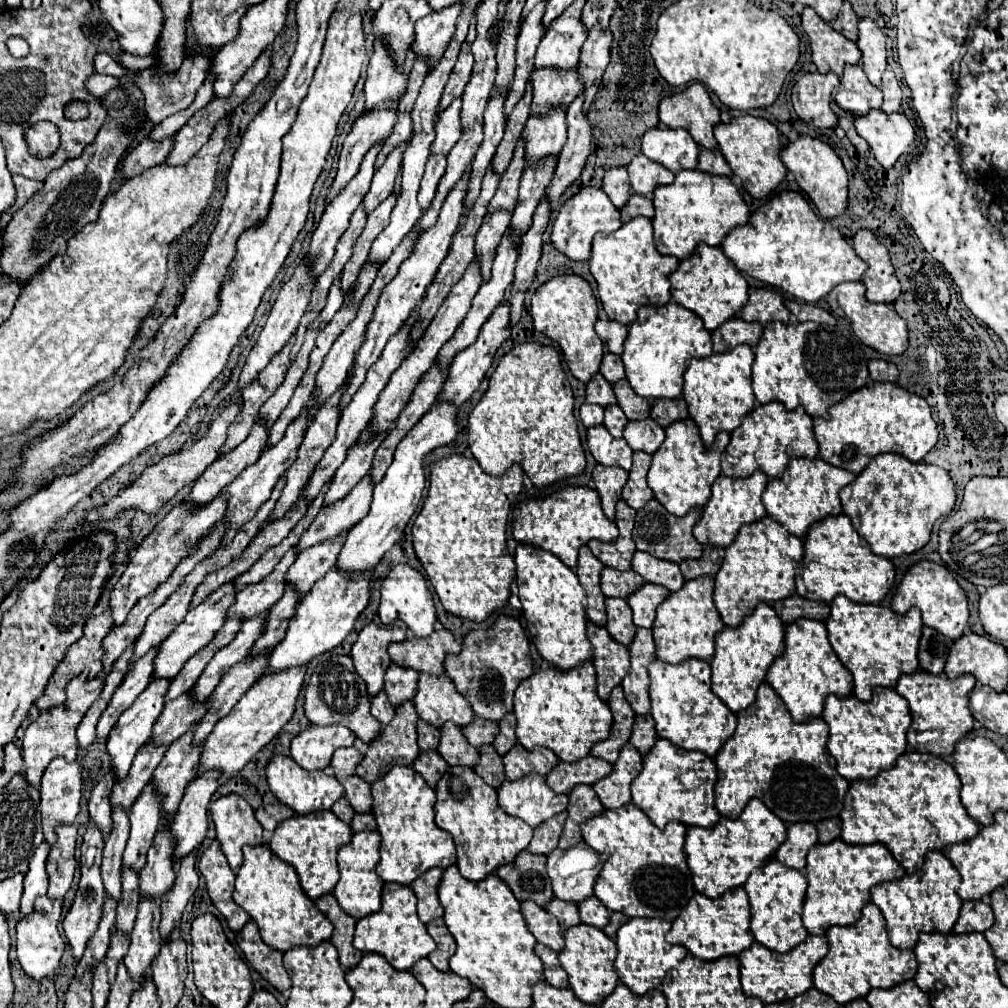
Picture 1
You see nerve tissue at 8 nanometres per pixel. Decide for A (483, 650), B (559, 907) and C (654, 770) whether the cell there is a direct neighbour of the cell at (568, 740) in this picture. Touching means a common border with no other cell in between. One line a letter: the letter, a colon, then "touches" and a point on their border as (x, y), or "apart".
A: touches (517, 687)
B: apart
C: apart

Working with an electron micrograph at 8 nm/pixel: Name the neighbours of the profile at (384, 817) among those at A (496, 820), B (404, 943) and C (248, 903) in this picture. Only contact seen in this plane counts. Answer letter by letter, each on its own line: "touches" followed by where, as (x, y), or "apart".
A: touches (441, 828)
B: touches (397, 883)
C: apart

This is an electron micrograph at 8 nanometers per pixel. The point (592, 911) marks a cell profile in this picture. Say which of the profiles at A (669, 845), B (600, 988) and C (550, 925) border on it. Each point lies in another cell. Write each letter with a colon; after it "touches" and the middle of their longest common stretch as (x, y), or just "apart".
A: touches (602, 902)
B: touches (592, 925)
C: apart

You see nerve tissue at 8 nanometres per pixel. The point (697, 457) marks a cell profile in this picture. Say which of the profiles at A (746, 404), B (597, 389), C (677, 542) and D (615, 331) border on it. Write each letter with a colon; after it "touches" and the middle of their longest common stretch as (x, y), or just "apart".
A: touches (701, 436)
B: apart
C: touches (673, 513)
D: apart

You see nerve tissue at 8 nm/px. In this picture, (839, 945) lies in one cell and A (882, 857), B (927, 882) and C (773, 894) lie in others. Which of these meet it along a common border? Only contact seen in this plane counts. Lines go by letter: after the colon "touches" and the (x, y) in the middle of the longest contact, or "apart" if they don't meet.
A: touches (849, 924)
B: touches (886, 929)
C: apart

